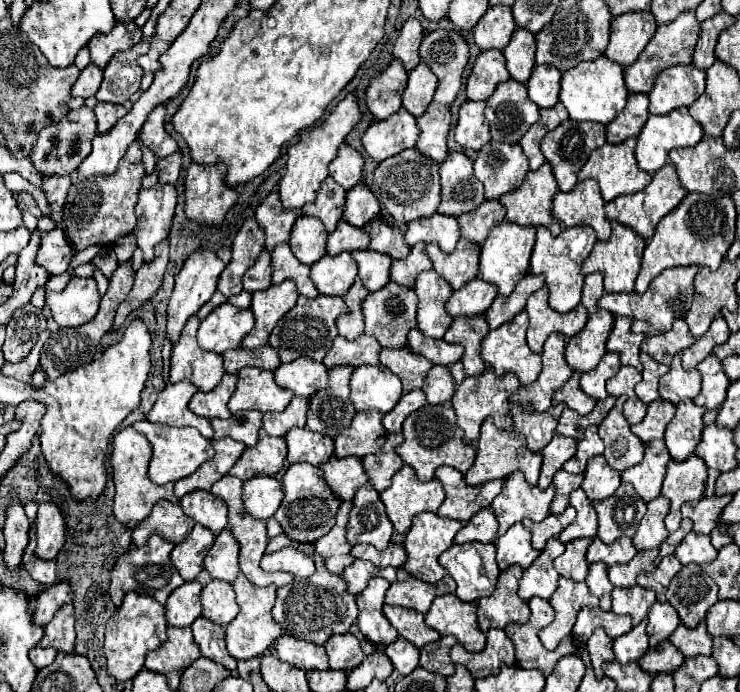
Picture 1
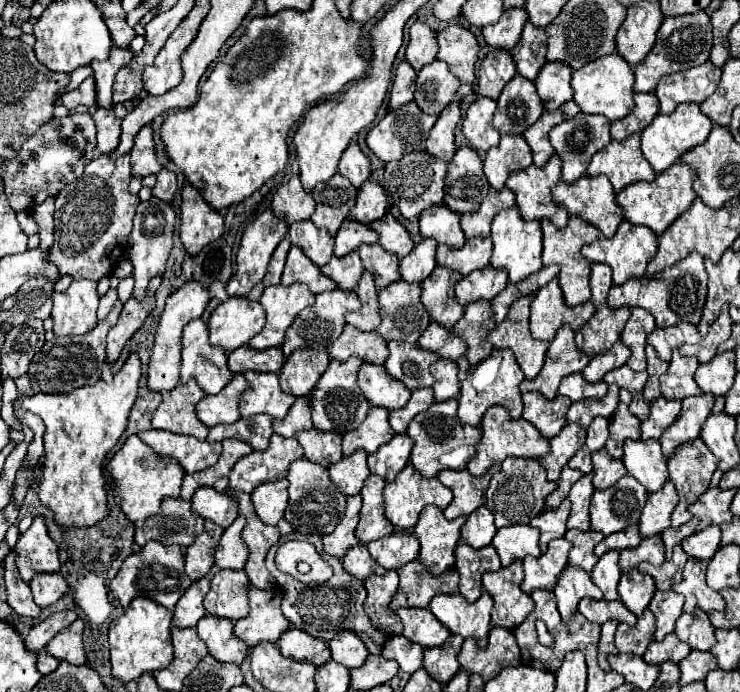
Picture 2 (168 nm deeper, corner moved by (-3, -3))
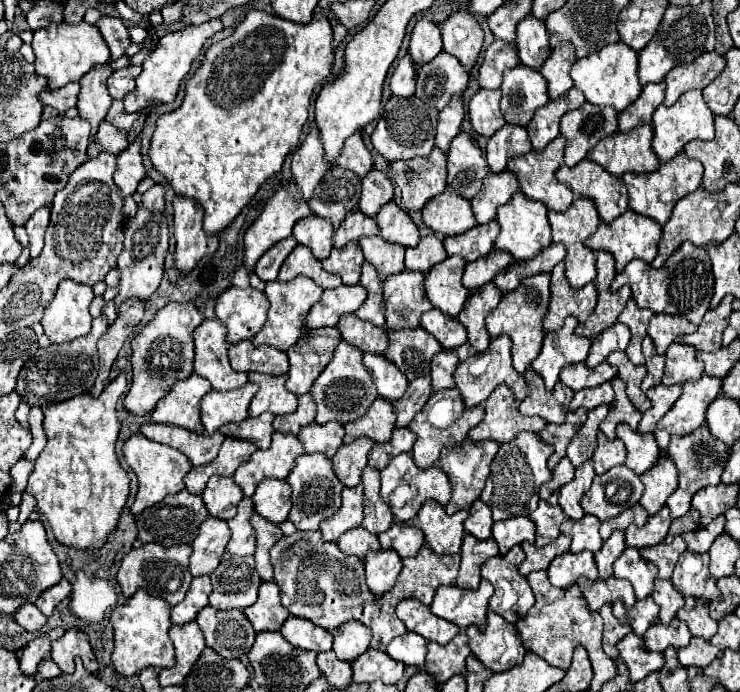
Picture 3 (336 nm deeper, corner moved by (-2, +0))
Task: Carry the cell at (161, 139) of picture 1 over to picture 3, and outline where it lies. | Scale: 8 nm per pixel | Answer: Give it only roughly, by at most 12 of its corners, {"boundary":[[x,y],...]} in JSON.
{"boundary":[[140,138],[118,156],[114,184],[120,196],[136,192],[144,178]]}

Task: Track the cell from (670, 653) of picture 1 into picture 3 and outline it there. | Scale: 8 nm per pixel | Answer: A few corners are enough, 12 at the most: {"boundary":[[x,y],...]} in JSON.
{"boundary":[[674,618],[650,626],[644,644],[650,652],[686,646],[692,634]]}

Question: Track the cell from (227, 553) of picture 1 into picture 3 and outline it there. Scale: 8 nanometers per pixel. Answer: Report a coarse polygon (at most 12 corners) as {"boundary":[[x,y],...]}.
{"boundary":[[242,498],[228,520],[228,552],[248,556],[256,550],[252,498]]}

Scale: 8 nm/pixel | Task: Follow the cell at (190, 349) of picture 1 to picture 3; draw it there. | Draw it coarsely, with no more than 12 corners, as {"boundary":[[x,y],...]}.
{"boundary":[[206,318],[194,330],[194,372],[214,390],[232,390],[248,374],[228,362],[226,326]]}

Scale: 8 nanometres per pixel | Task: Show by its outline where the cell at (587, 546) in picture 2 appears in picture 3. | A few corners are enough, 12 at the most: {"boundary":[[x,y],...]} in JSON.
{"boundary":[[586,514],[560,530],[572,538],[570,552],[598,552],[600,520]]}

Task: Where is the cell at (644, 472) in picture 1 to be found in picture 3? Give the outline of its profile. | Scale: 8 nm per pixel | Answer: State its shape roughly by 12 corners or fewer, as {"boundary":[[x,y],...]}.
{"boundary":[[628,424],[616,432],[628,450],[626,466],[640,476],[656,464],[654,434],[638,434]]}

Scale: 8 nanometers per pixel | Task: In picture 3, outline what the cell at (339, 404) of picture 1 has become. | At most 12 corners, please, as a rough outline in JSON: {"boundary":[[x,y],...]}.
{"boundary":[[342,340],[312,384],[318,424],[348,424],[378,398],[364,352]]}

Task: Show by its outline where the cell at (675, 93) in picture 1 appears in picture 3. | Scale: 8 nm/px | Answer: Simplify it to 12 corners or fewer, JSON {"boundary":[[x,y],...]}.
{"boundary":[[706,52],[666,76],[666,106],[684,92],[706,88],[724,56]]}

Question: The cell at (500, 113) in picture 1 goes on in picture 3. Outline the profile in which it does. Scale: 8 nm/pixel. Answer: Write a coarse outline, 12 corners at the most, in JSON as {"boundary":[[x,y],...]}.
{"boundary":[[524,64],[504,72],[500,110],[528,126],[548,82]]}

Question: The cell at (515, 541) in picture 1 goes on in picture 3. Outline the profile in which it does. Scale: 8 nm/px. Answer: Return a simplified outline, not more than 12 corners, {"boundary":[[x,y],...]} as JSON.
{"boundary":[[528,516],[498,520],[492,538],[500,554],[524,540],[534,542]]}

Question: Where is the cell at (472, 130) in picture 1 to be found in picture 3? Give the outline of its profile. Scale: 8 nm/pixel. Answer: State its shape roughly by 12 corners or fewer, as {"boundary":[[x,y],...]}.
{"boundary":[[478,90],[468,112],[486,138],[506,124],[500,90]]}

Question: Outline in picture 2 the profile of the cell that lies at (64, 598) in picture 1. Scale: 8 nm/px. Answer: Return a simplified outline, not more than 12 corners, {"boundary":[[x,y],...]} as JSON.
{"boundary":[[65,609],[29,629],[27,649],[41,651],[57,631],[77,619]]}

